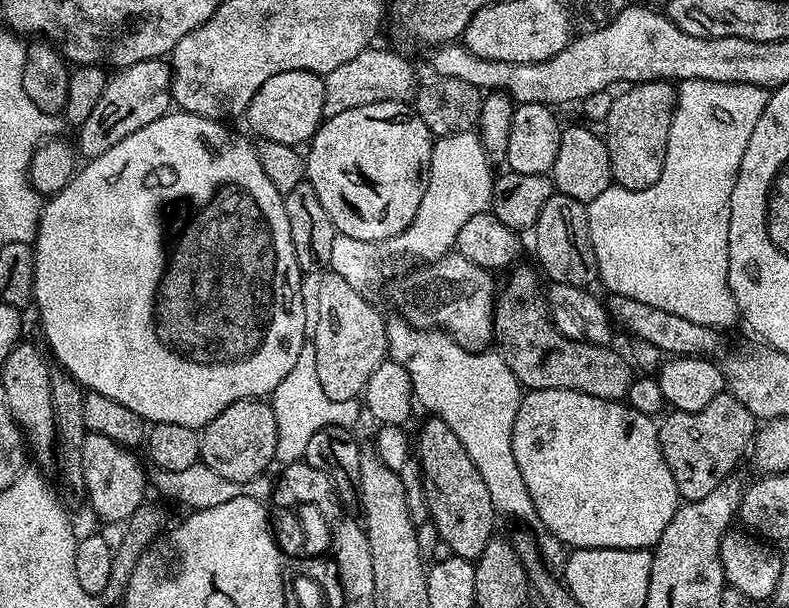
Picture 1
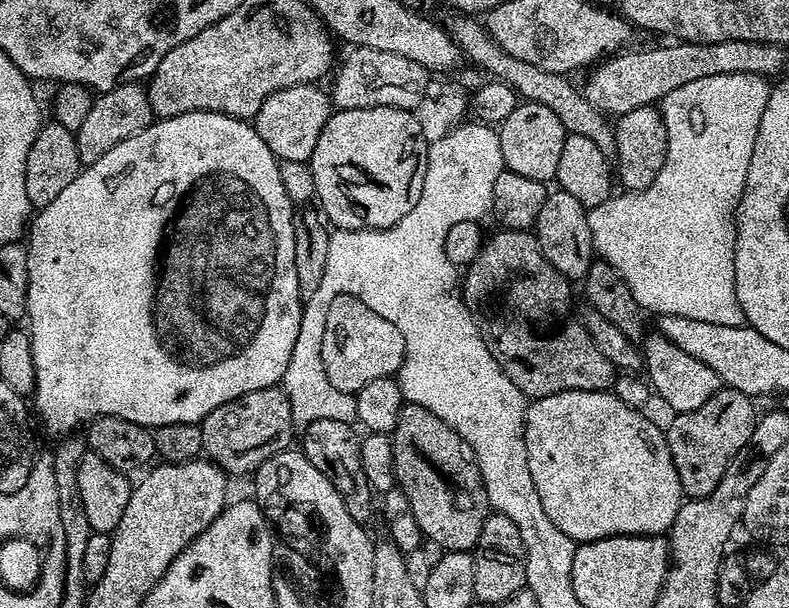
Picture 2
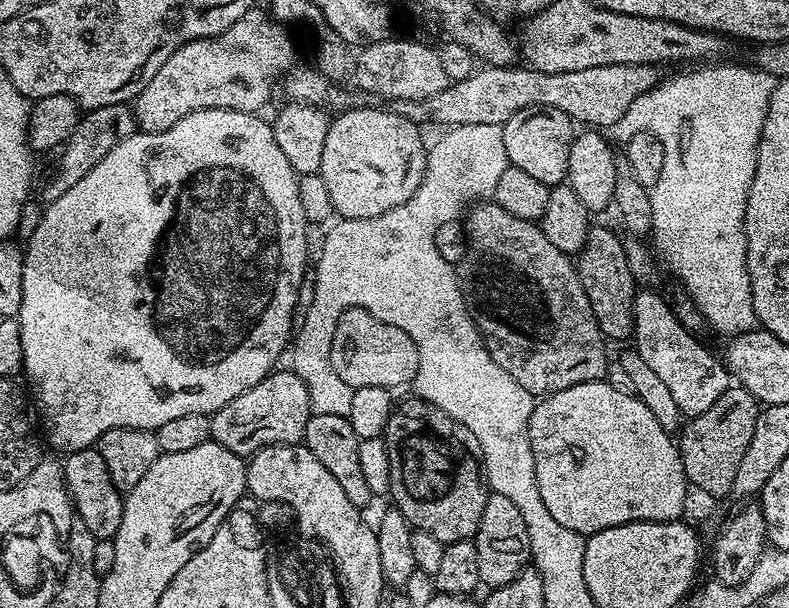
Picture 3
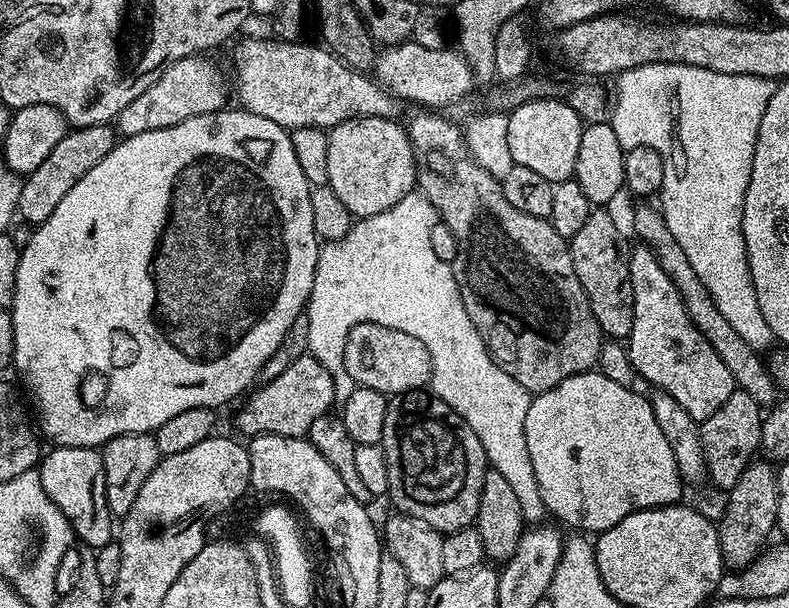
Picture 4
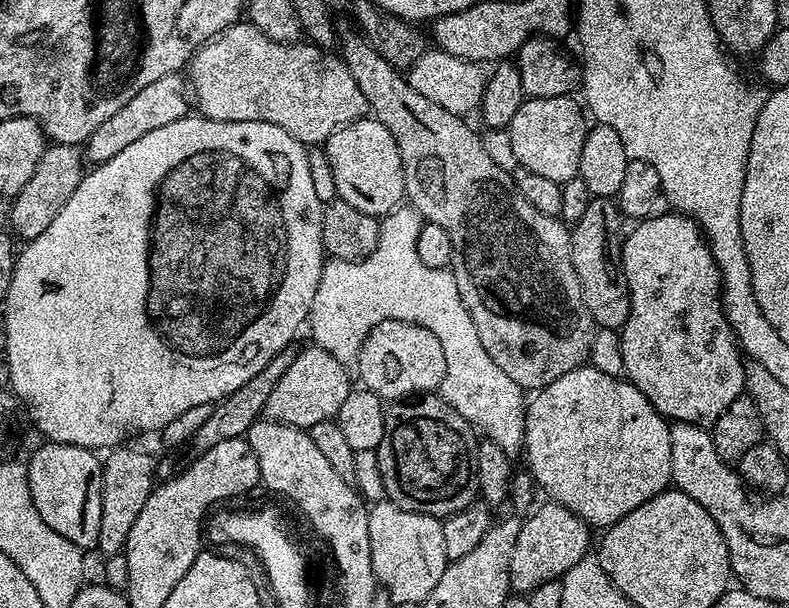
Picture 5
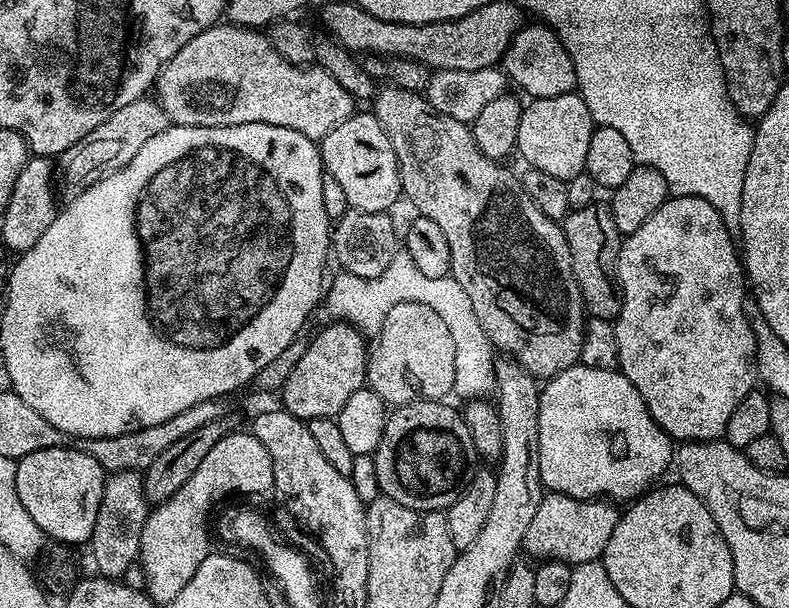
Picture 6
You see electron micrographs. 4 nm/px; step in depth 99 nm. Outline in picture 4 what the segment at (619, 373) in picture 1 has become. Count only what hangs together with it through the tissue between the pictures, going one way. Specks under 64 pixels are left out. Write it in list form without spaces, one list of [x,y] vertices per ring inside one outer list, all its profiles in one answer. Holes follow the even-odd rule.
[[[434,110],[413,112],[416,113],[406,120],[406,131],[416,163],[416,188],[431,202],[443,224],[450,226],[450,234],[454,234],[458,242],[458,254],[451,262],[452,272],[456,275],[466,314],[470,314],[470,322],[474,322],[478,334],[482,334],[492,360],[529,394],[550,390],[574,374],[593,371],[602,333],[582,282],[578,282],[578,274],[574,274],[569,241],[554,230],[551,220],[534,218],[534,214],[516,209],[507,200],[499,179],[472,159],[459,123],[451,124]]]

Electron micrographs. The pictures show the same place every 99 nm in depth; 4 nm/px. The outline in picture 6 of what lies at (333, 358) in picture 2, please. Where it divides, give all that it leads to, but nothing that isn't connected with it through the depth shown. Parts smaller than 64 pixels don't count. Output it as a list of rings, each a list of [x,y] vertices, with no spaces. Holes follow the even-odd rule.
[[[402,302],[394,306],[385,314],[380,322],[380,330],[375,333],[376,345],[371,345],[368,353],[367,387],[378,393],[385,404],[399,406],[408,404],[411,400],[438,400],[443,401],[447,392],[454,389],[454,338],[446,322],[430,306],[422,302]]]

